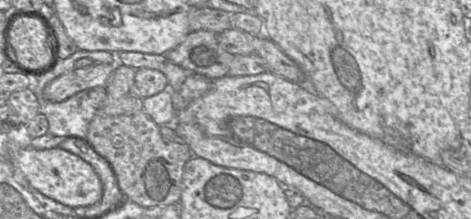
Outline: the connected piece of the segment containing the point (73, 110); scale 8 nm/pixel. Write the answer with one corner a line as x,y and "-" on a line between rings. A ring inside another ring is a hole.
77,50
68,58
60,59
52,71
36,79
32,79
31,88
39,103
40,114
43,114
48,121
48,135
58,137
75,137
80,139
86,139
87,137
89,124
96,115
97,111
97,109
95,109
90,103
88,91
78,92
63,102
51,102
44,97
45,87
52,80
75,69
76,61
81,58
90,58
94,61
94,63
110,63
112,65
116,65
118,63
116,61
116,54
109,51

